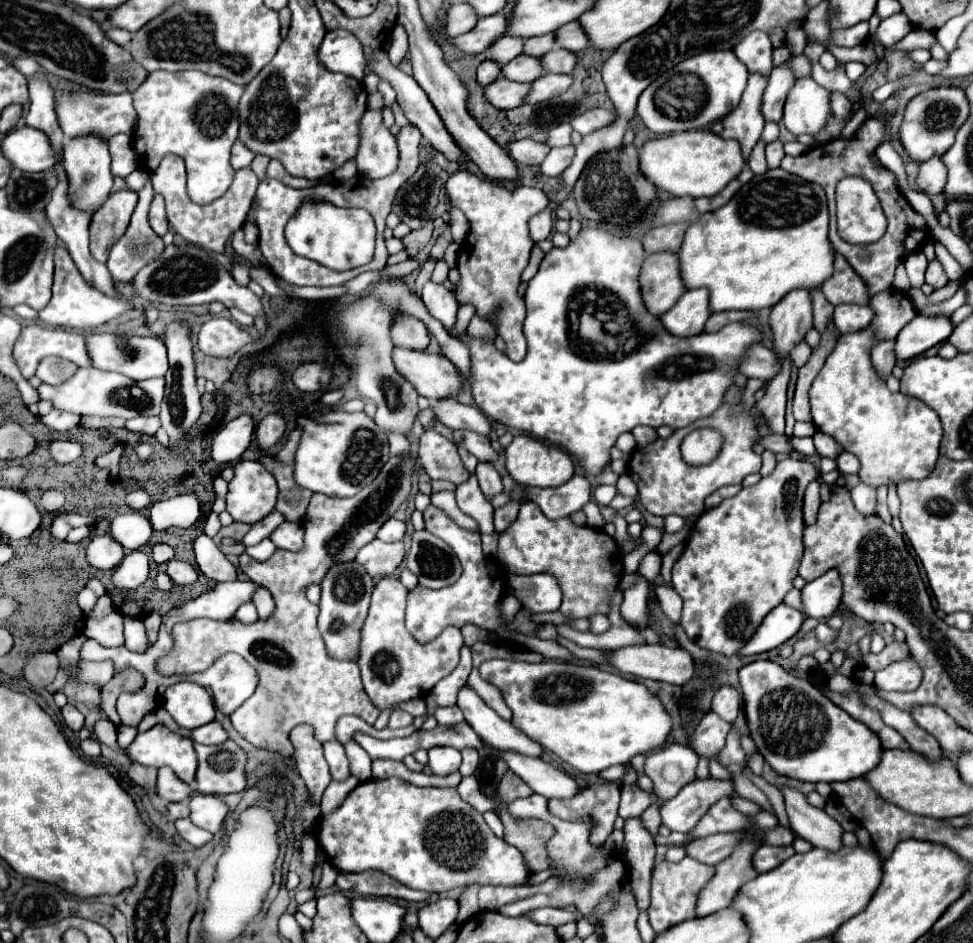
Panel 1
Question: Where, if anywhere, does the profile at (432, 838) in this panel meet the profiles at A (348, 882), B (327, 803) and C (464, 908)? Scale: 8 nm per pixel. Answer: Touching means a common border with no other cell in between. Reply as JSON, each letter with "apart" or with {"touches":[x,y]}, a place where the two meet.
{"A":{"touches":[389,876]},"B":{"touches":[341,804]},"C":{"touches":[472,884]}}

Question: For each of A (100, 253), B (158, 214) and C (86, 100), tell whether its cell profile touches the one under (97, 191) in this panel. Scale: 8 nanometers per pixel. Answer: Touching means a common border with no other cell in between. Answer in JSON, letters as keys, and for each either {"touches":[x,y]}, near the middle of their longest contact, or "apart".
{"A":{"touches":[102,204]},"B":"apart","C":{"touches":[88,135]}}

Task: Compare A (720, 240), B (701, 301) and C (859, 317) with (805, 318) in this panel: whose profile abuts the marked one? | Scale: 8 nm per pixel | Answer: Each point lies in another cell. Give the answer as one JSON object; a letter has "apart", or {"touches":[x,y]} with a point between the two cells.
{"A":{"touches":[790,292]},"B":"apart","C":"apart"}

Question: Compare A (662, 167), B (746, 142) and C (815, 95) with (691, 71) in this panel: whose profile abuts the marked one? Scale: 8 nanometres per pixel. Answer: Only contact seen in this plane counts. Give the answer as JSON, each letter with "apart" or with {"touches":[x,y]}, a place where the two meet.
{"A":{"touches":[682,131]},"B":{"touches":[740,98]},"C":"apart"}

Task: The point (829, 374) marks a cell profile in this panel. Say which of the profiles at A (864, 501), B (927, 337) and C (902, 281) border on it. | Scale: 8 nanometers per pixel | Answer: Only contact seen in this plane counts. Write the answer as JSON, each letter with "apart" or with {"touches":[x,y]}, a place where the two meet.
{"A":{"touches":[868,484]},"B":{"touches":[905,325]},"C":{"touches":[898,290]}}

